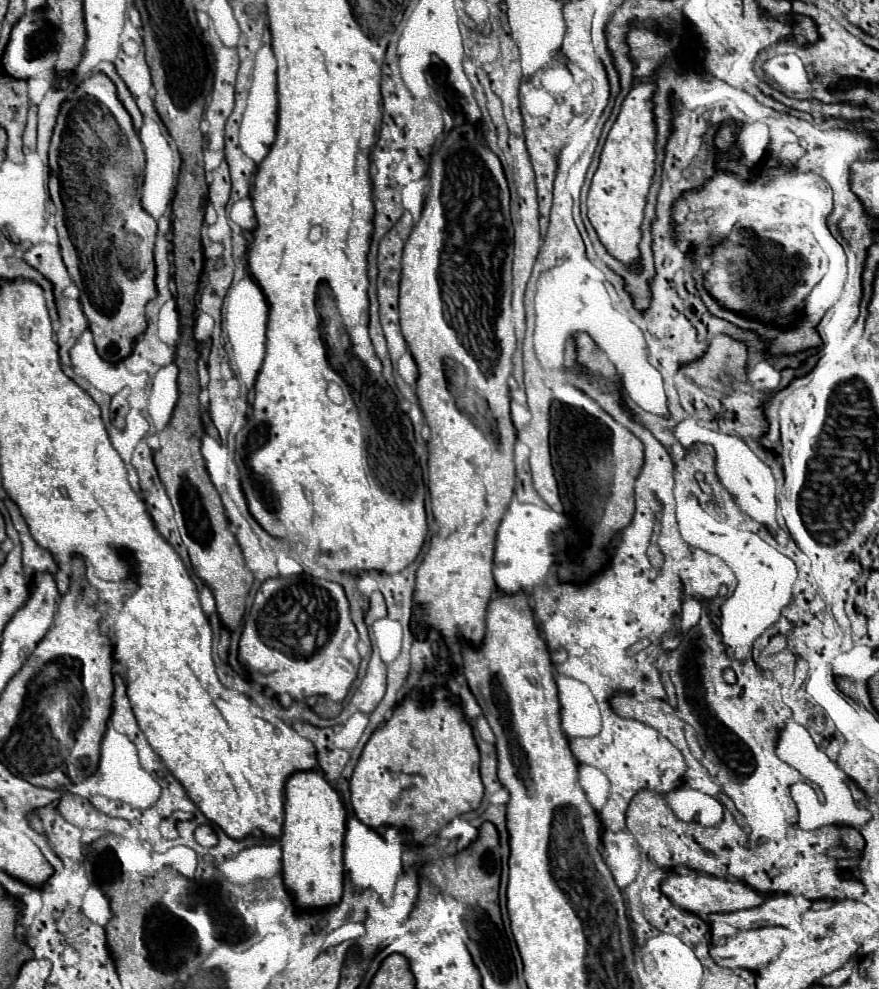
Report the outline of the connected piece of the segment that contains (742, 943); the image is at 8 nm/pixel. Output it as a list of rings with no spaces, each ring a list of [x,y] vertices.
[[[764,926],[754,930],[738,930],[724,944],[714,946],[712,956],[720,966],[756,970],[778,958],[784,948],[786,928]]]

